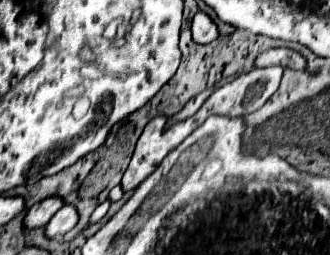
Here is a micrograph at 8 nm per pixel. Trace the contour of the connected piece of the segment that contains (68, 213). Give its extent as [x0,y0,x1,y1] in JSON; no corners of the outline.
[44,206,78,238]

